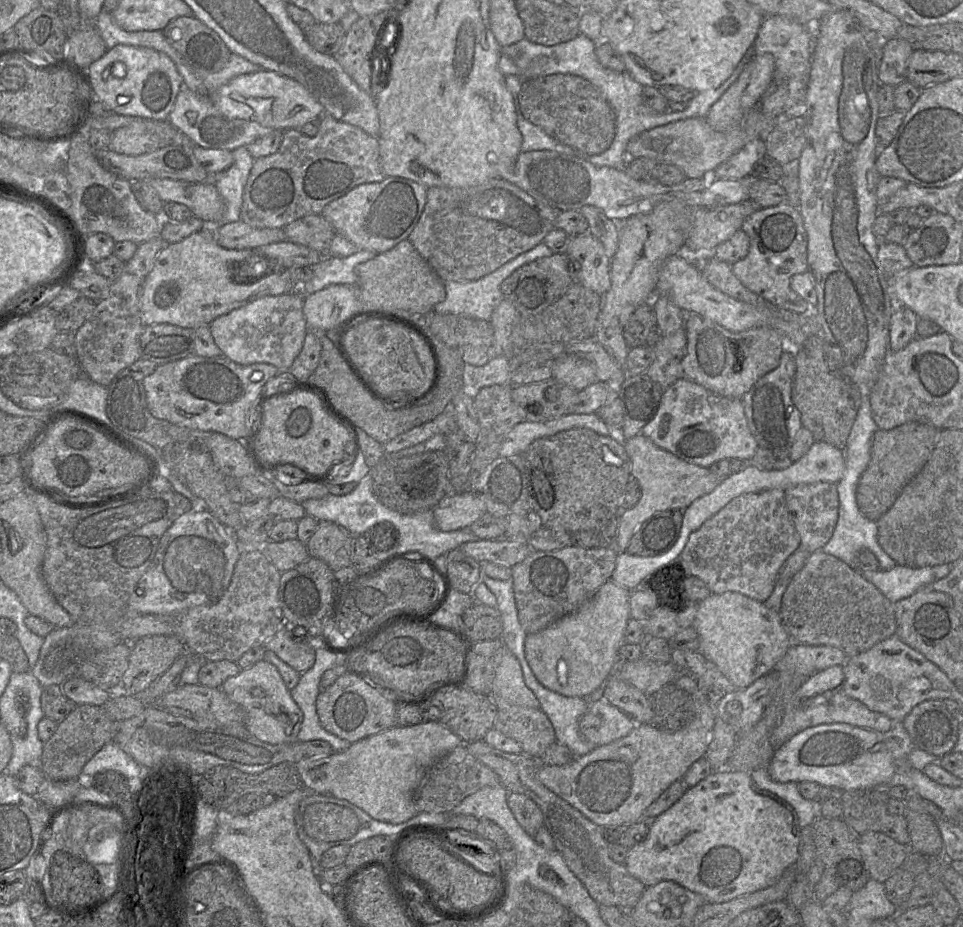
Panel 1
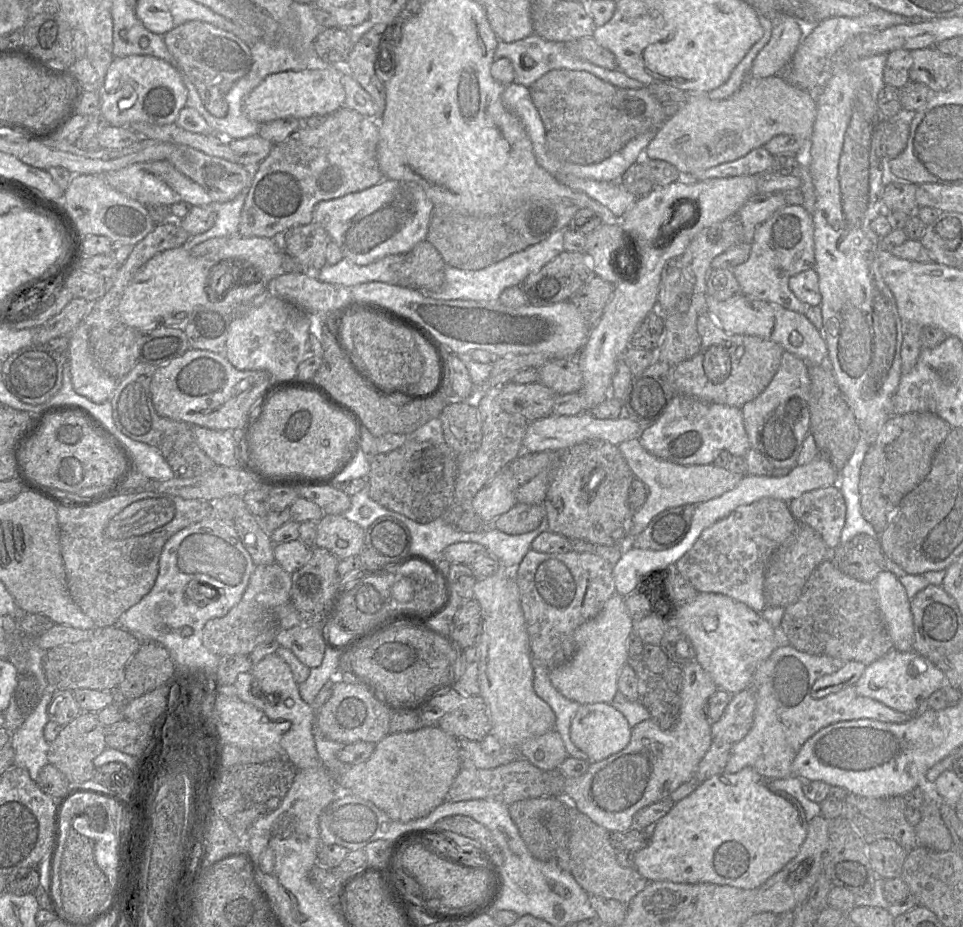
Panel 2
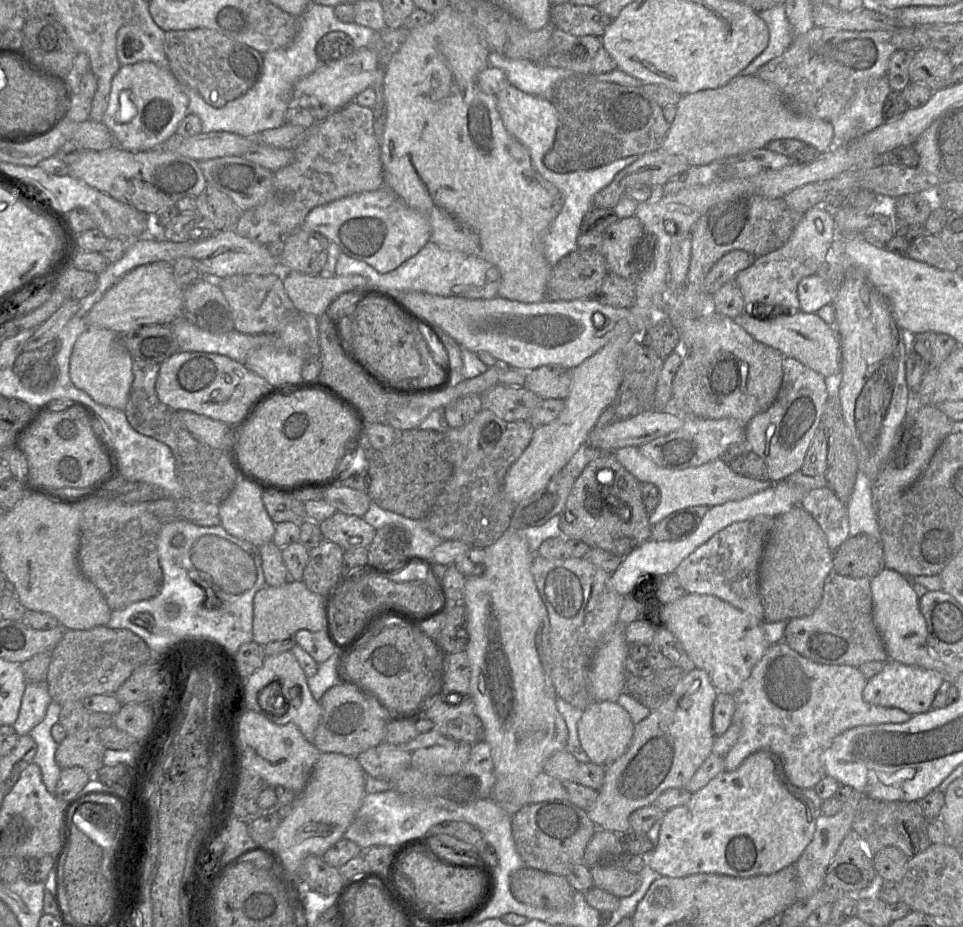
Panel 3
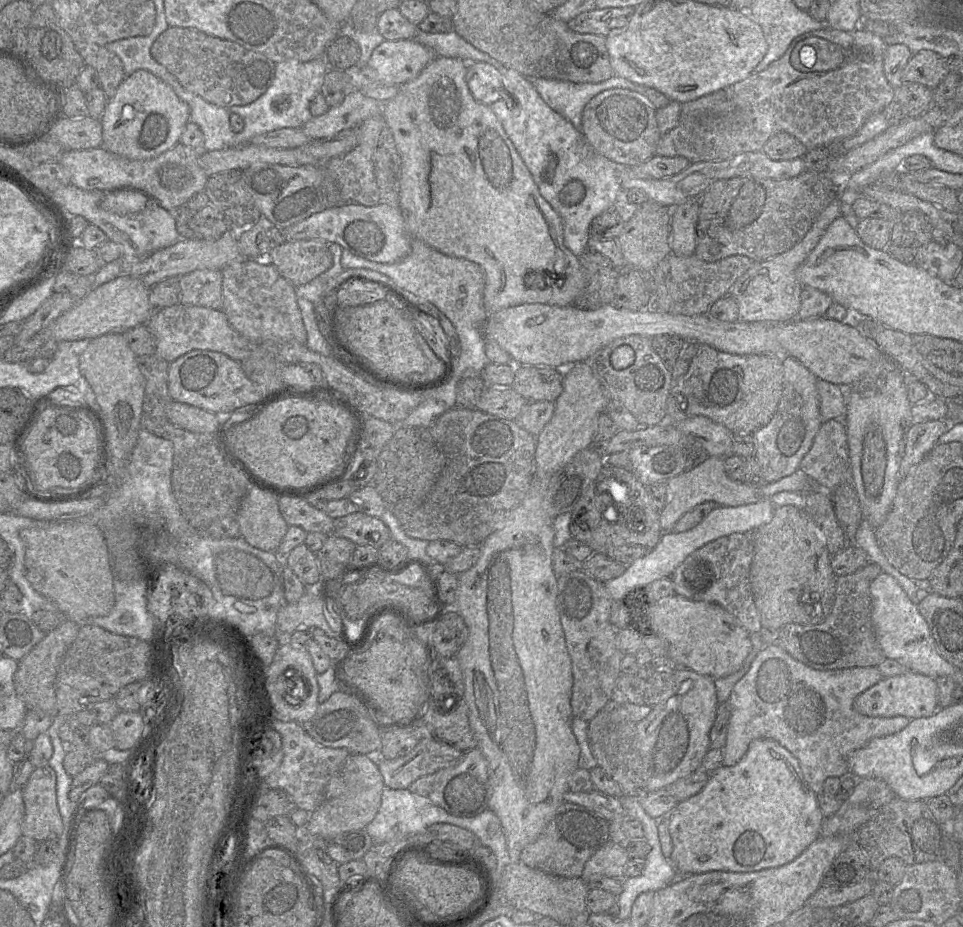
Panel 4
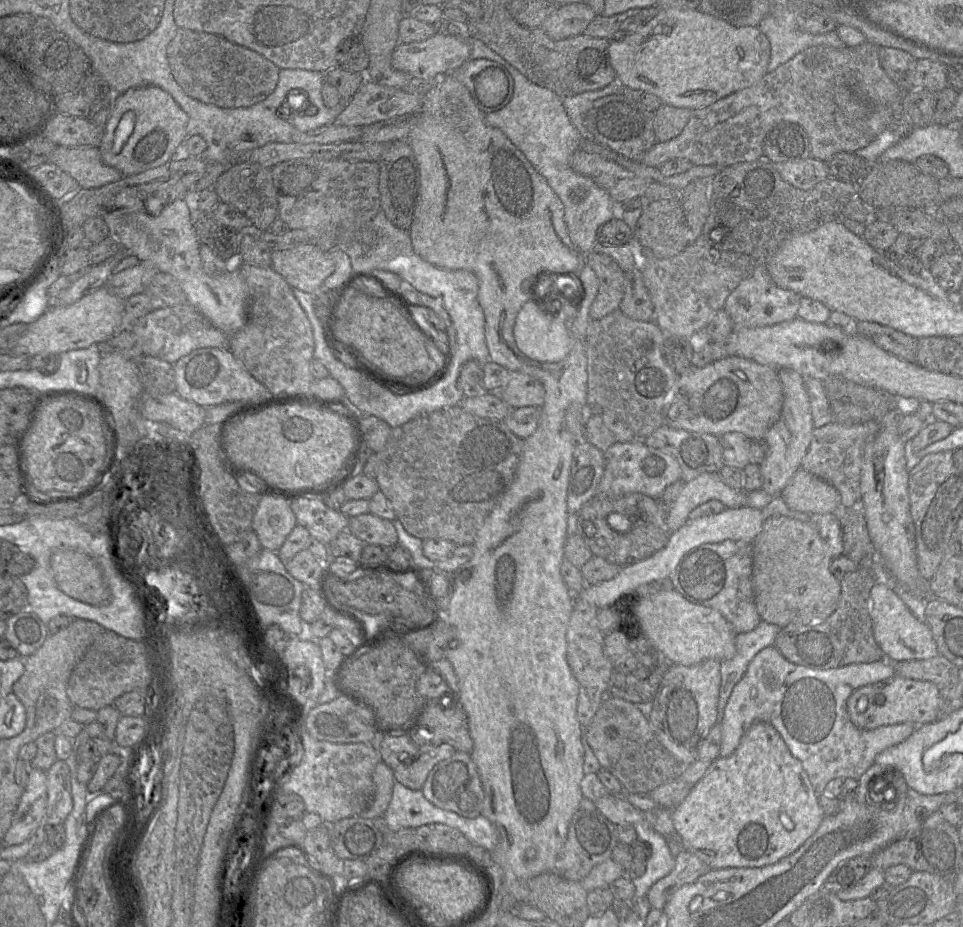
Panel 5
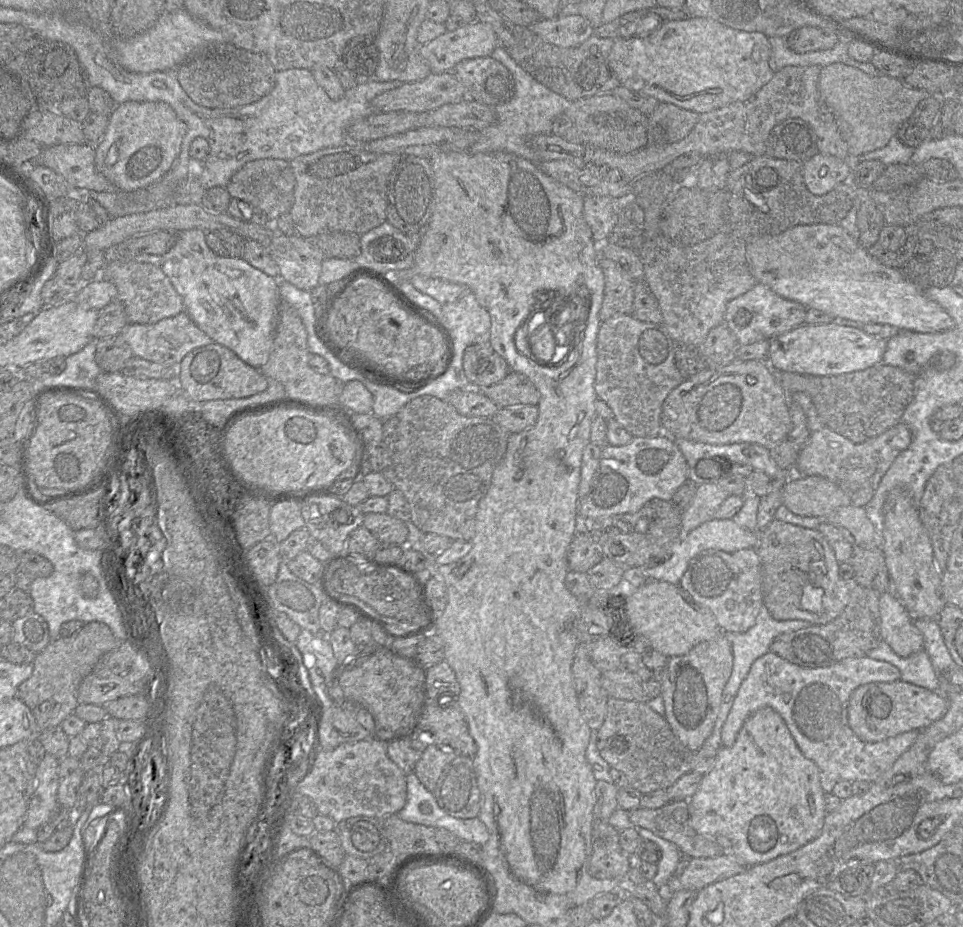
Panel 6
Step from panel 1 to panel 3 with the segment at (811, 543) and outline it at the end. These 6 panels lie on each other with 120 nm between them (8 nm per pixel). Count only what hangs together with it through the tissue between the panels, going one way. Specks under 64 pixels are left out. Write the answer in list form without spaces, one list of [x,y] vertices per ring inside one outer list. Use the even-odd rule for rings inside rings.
[[[827,485],[809,491],[799,505],[819,524],[831,551],[850,537],[846,504]]]

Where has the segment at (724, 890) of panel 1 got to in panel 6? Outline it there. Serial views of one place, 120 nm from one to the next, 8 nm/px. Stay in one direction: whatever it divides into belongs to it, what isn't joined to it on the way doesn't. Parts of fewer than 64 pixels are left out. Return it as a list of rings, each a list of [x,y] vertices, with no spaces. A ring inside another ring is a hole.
[[[766,706],[745,721],[732,746],[720,748],[713,767],[688,800],[690,825],[714,840],[723,854],[752,866],[814,839],[827,815],[825,793],[818,766],[802,753],[783,717]]]

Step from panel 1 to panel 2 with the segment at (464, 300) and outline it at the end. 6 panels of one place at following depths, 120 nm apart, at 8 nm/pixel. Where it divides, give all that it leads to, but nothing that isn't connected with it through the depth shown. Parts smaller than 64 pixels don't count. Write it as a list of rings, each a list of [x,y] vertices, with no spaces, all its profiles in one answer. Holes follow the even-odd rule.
[[[558,230],[545,240],[480,270],[462,270],[445,264],[445,279],[442,287],[439,290],[422,292],[439,300],[498,301],[503,290],[521,285],[529,275],[537,273],[545,264],[564,251],[564,231]]]

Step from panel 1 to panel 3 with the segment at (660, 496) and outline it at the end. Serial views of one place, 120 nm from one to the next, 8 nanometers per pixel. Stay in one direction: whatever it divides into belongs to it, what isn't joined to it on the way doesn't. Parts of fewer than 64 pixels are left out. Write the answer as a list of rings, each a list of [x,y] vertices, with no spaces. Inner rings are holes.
[[[626,446],[617,449],[615,456],[640,483],[653,483],[658,487],[661,494],[660,502],[655,510],[649,514],[649,522],[652,526],[677,510],[691,506],[713,507],[729,501],[742,500],[766,490],[773,484],[769,480],[760,481],[747,475],[738,475],[720,458],[701,466],[673,470],[658,466],[643,455],[636,446]]]

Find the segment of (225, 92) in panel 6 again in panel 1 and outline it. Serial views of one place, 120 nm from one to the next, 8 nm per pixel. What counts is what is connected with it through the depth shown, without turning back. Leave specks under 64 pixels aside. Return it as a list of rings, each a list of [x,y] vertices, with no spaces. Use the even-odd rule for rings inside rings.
[[[193,15],[170,21],[163,33],[186,65],[202,80],[219,72],[232,54],[219,35]]]

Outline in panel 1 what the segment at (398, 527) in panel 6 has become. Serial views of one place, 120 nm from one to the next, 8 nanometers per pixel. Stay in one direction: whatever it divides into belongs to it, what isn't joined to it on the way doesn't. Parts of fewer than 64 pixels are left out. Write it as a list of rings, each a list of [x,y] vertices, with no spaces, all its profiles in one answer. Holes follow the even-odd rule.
[[[319,521],[305,545],[310,557],[324,561],[334,572],[351,565],[354,538],[342,526],[330,521]]]

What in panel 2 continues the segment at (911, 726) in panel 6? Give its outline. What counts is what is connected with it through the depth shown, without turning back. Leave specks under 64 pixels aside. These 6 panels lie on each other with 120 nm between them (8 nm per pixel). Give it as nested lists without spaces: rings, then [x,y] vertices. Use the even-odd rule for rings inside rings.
[[[893,648],[880,659],[866,665],[854,686],[861,696],[877,700],[896,711],[914,714],[922,701],[945,684],[942,671],[928,659],[914,651],[901,652]]]

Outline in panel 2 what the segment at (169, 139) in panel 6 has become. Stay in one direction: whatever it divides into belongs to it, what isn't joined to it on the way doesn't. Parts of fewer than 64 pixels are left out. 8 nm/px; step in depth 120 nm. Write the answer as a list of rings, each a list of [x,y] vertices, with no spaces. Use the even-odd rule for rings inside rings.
[[[151,55],[114,57],[98,94],[101,116],[106,124],[114,127],[128,127],[137,122],[154,125],[175,123],[187,101],[182,73],[174,64]]]

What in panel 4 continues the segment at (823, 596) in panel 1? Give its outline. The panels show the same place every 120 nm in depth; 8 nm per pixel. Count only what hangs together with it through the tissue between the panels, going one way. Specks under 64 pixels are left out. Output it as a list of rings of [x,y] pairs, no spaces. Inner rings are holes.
[[[869,562],[854,573],[837,577],[836,596],[830,614],[817,624],[787,624],[777,632],[776,644],[793,658],[819,670],[843,669],[850,667],[877,666],[886,659],[878,642],[872,622],[872,600],[870,586],[883,573],[881,567]]]

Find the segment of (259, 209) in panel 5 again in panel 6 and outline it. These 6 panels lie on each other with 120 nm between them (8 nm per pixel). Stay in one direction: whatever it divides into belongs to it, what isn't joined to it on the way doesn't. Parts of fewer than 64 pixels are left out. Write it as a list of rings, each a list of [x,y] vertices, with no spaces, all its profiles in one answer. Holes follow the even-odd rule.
[[[259,159],[246,163],[229,180],[226,189],[232,198],[246,201],[265,213],[270,222],[290,213],[295,201],[296,179],[290,162],[281,159]]]

